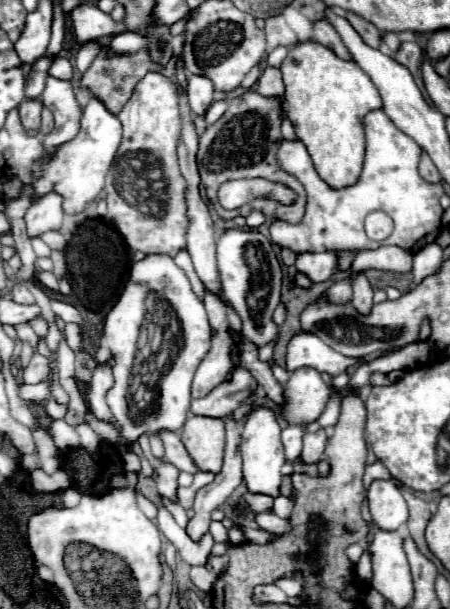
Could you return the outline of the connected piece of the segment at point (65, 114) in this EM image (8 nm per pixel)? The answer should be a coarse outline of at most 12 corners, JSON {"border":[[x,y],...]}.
{"border":[[49,77],[41,103],[55,115],[43,137],[53,149],[79,133],[81,107],[71,83]]}

